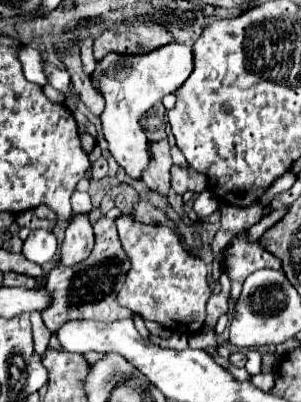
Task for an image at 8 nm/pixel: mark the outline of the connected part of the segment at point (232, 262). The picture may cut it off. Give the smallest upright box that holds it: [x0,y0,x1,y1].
[224,230,282,282]

